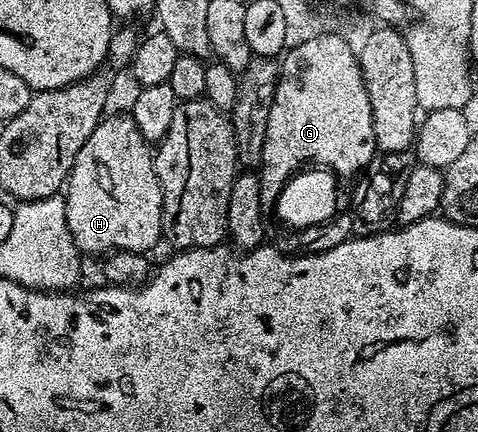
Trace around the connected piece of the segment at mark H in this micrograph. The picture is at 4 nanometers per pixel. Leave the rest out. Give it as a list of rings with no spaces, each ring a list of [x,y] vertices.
[[[105,115],[94,134],[86,138],[86,146],[78,150],[78,158],[74,158],[74,166],[68,175],[63,197],[66,206],[66,226],[70,226],[70,234],[81,253],[107,254],[118,250],[144,254],[149,251],[147,248],[161,243],[164,231],[162,190],[149,141],[144,140],[142,134],[138,134],[138,126],[134,126],[131,115]]]

